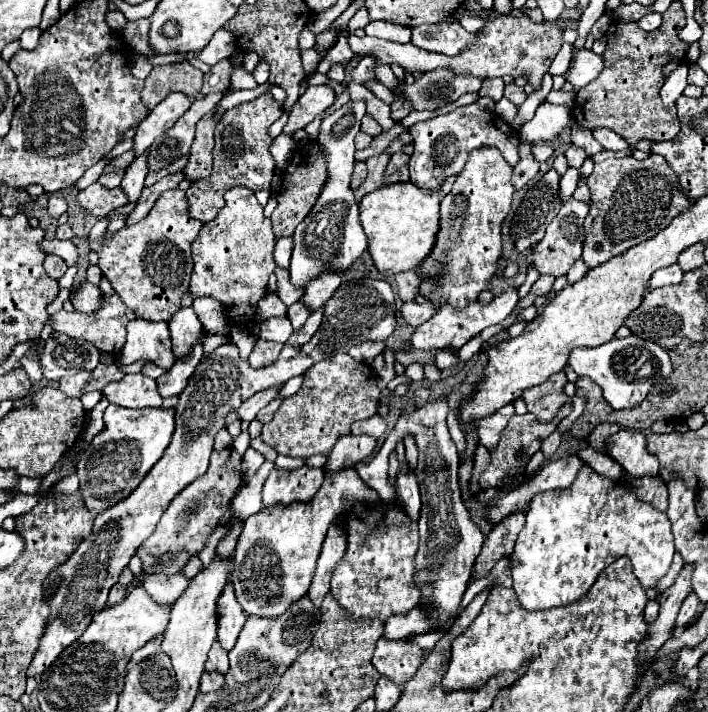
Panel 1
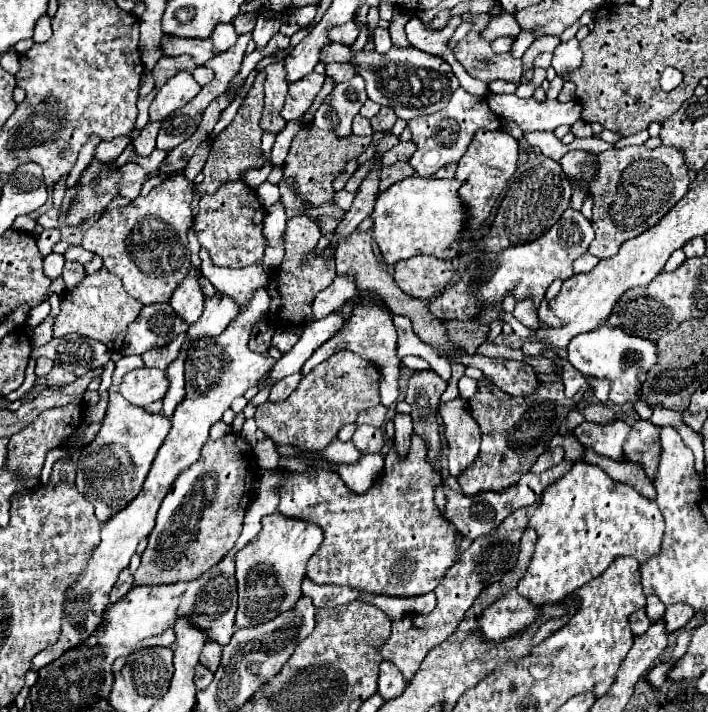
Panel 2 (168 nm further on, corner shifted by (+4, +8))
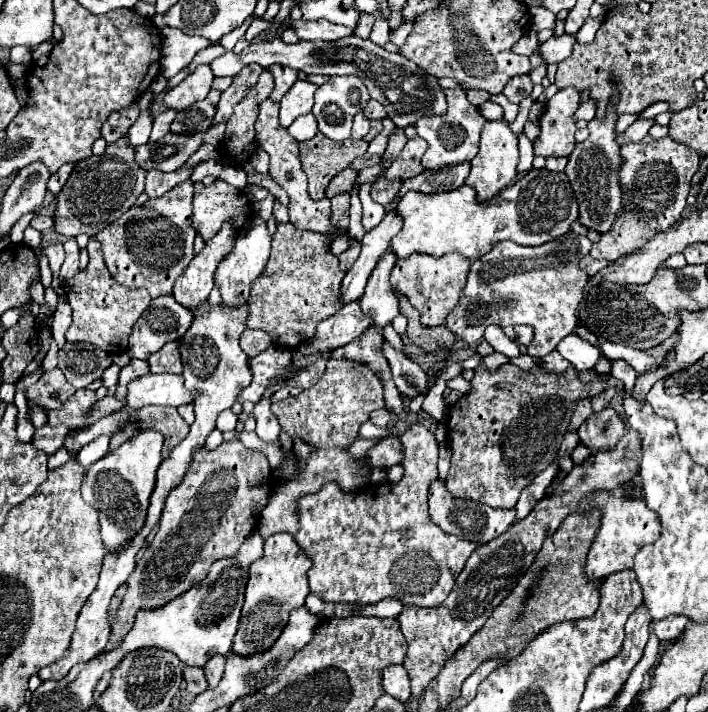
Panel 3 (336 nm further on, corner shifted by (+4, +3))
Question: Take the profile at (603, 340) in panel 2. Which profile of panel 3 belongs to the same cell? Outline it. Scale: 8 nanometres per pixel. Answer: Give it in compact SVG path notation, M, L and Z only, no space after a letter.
M568 334L564 340L560 340L560 344L556 346L556 350L576 368L576 370L590 370L598 364L602 352L600 348L592 346L588 340L580 338L578 334Z

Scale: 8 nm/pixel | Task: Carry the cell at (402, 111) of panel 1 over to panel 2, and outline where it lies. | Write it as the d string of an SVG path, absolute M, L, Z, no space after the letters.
M382 107L380 111L378 111L378 115L372 119L372 129L374 131L390 131L392 129L392 125L396 123L396 115L394 115L394 111L390 109L390 107Z

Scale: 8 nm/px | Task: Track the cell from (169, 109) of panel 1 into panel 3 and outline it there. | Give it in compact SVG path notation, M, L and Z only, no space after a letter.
M198 66L192 74L188 74L178 86L164 94L164 104L172 110L184 110L194 102L202 100L212 84L212 70L208 66Z

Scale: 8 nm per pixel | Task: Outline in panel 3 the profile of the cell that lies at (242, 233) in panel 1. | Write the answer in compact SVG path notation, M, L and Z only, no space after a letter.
M216 180L210 186L196 182L192 206L192 226L204 242L212 240L224 224L232 224L234 230L242 230L242 226L254 216L252 202L246 192L226 184L224 180Z

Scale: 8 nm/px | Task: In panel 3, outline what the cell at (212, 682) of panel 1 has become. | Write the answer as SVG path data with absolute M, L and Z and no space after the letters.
M186 666L184 668L184 680L186 680L186 690L192 696L198 696L198 694L202 694L208 688L204 670L200 666Z

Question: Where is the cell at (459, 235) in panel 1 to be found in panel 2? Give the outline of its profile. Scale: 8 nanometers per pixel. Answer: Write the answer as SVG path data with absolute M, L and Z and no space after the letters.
M480 131L472 139L468 151L458 163L456 179L462 183L460 187L460 197L466 205L468 211L468 225L466 231L468 237L476 233L476 229L484 223L484 219L490 215L500 191L508 183L508 179L514 175L518 163L518 141L506 133L506 131Z

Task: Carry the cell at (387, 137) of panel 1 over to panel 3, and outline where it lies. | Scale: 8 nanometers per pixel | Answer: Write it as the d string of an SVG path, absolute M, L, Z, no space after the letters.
M316 134L310 140L300 142L300 160L302 170L308 176L308 194L312 200L322 200L328 188L328 182L354 158L362 156L368 150L366 140L330 140L324 134Z

